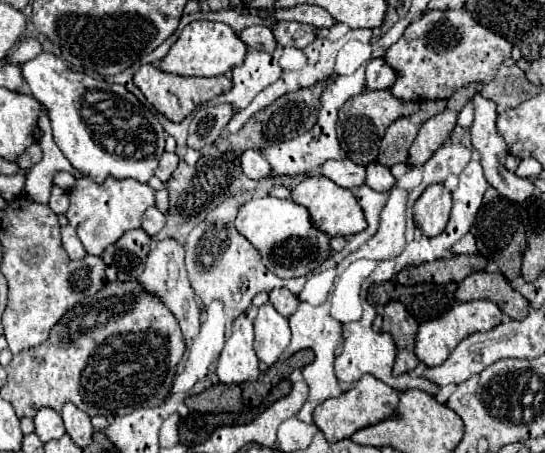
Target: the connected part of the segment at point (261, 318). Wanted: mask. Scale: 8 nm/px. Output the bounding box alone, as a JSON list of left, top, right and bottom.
[255,304,291,366]

